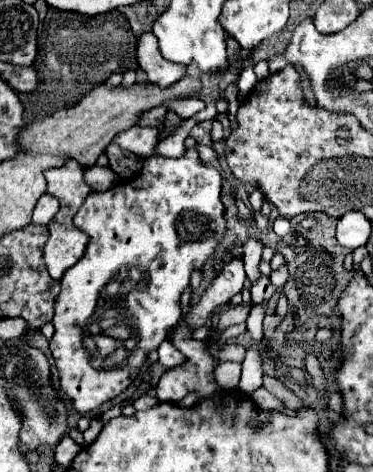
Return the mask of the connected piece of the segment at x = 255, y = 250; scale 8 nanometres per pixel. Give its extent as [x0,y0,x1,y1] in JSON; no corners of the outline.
[243,239,261,283]

